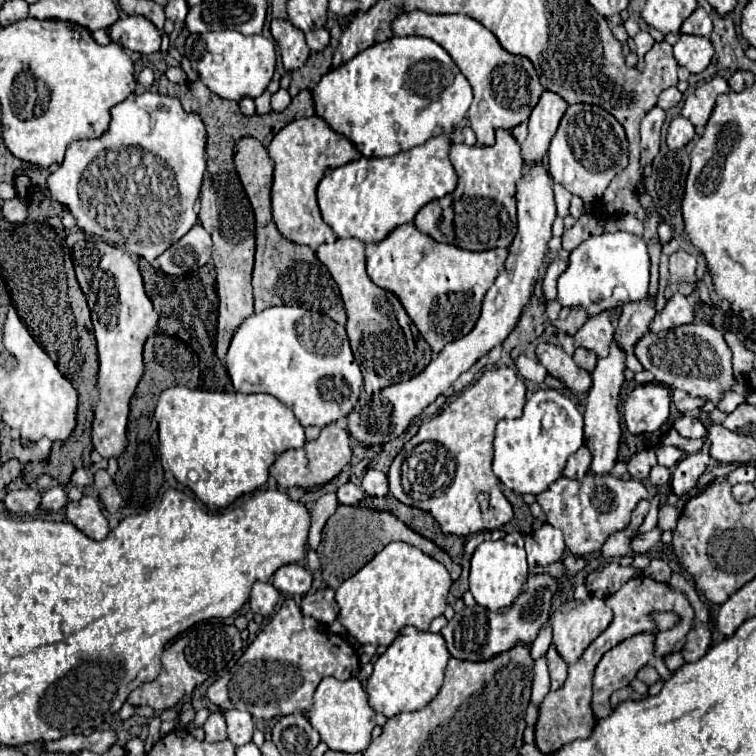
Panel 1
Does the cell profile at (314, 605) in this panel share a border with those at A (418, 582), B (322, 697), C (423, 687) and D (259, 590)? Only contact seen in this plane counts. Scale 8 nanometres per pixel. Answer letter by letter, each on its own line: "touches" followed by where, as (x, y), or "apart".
A: touches (337, 603)
B: apart
C: apart
D: apart

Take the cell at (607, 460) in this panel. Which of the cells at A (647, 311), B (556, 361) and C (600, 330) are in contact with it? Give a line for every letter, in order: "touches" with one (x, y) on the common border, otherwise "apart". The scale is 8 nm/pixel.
A: touches (620, 347)
B: touches (590, 385)
C: touches (608, 353)

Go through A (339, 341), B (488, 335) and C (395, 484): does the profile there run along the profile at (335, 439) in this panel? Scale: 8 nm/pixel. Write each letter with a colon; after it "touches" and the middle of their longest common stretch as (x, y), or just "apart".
A: touches (330, 423)
B: touches (350, 434)
C: apart

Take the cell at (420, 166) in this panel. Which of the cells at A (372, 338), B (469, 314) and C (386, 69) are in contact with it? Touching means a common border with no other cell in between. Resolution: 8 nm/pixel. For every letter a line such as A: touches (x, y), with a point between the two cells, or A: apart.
A: touches (353, 237)
B: touches (389, 232)
C: touches (386, 156)

